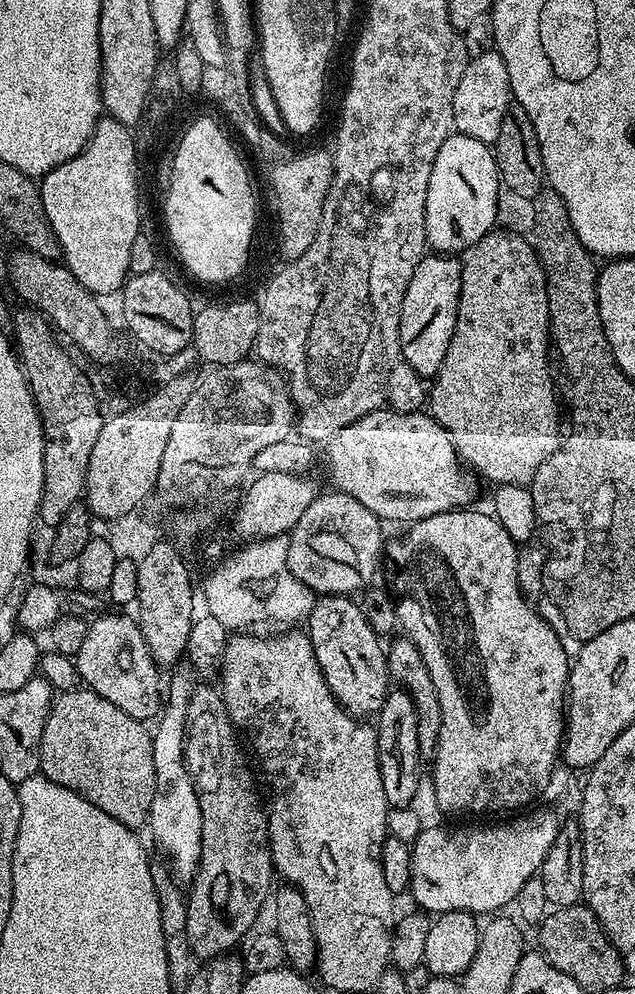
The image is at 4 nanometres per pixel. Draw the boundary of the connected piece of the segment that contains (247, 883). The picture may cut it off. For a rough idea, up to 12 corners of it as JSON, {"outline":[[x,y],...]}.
{"outline":[[197,685],[184,764],[202,812],[186,892],[200,962],[269,903],[260,804],[224,697]]}

